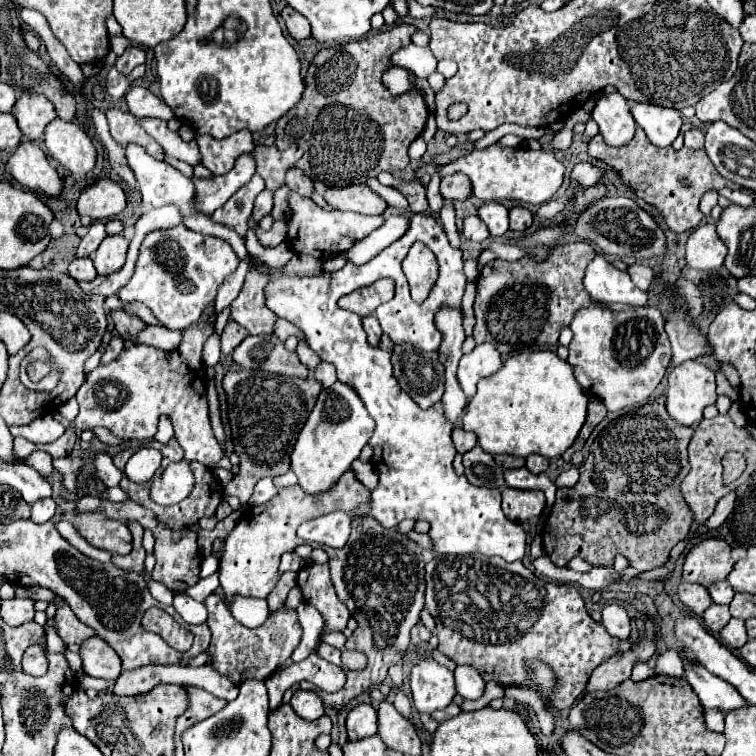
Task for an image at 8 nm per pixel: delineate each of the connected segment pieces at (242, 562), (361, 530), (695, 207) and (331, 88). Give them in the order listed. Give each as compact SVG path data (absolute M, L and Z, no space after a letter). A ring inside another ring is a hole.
M349 470L343 474L343 478L335 484L335 490L331 494L321 494L319 498L309 498L299 490L299 486L291 486L281 490L277 496L273 496L267 504L261 506L251 506L249 512L243 512L235 528L229 532L225 538L225 550L221 556L221 568L219 568L219 580L221 588L225 594L227 606L233 602L235 594L237 596L247 596L247 598L267 598L267 594L275 588L279 580L277 572L277 562L281 554L295 550L295 546L301 544L297 538L295 530L299 524L305 520L313 520L321 515L342 510L351 512L355 506L367 500L369 490L359 484Z
M373 518L355 520L351 538L343 550L331 550L331 547L317 543L310 545L313 549L321 548L329 554L331 580L333 586L341 590L337 592L337 596L359 624L353 636L347 638L345 648L359 650L367 656L367 666L363 670L353 672L343 668L347 674L347 682L343 690L335 694L327 694L306 680L300 682L300 689L315 691L325 704L339 710L345 708L363 690L379 686L385 680L389 666L401 662L401 652L409 650L409 632L419 622L419 612L423 610L425 564L421 562L419 546L413 540L401 536L397 530L379 526Z
M637 130L633 140L621 148L607 146L603 142L603 136L597 134L595 138L591 138L587 154L593 160L601 160L609 164L643 202L655 206L663 214L665 224L675 234L681 234L699 226L703 218L703 214L699 212L699 200L707 190L721 190L723 186L739 188L731 180L725 180L715 170L715 166L709 162L709 156L705 154L703 148L701 150L683 148L679 152L675 152L671 146L657 148L657 146L651 146L651 142L647 142L647 136L643 134L643 130ZM681 178L687 178L689 186L683 186L679 182Z
M399 24L391 30L347 42L337 44L331 50L319 50L319 54L313 58L307 78L305 78L305 92L301 100L277 122L275 136L277 136L277 148L287 150L293 144L303 146L305 154L301 160L295 162L295 168L301 168L313 182L321 182L327 188L343 188L349 184L365 184L367 178L375 178L379 172L391 172L397 174L409 164L409 144L421 136L425 122L427 122L427 104L419 92L407 92L403 96L393 96L383 86L381 76L385 70L391 68L389 58L393 52L397 52L401 46L411 44L411 34L415 32L415 26ZM325 54L331 54L329 60L325 60Z

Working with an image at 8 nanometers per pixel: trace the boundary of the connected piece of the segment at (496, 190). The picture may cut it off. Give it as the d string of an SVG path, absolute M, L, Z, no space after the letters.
M491 144L487 148L473 150L469 156L459 158L457 162L443 168L443 174L453 174L453 172L461 172L469 176L473 186L473 196L481 202L517 200L525 204L543 204L561 188L565 166L555 158L553 152L503 148L499 144Z

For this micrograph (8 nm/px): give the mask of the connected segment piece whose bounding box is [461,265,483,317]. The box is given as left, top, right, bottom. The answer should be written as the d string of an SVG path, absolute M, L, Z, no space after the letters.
M478 265L477 268L478 268L477 277L474 281L467 283L465 293L461 301L461 309L465 317L474 316L473 304L475 300L476 284L479 279L479 276L481 275L483 266Z

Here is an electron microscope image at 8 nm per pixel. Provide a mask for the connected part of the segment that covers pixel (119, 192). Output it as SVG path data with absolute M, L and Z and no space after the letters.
M99 180L85 188L79 196L77 210L93 220L107 220L125 208L125 192L113 180Z

